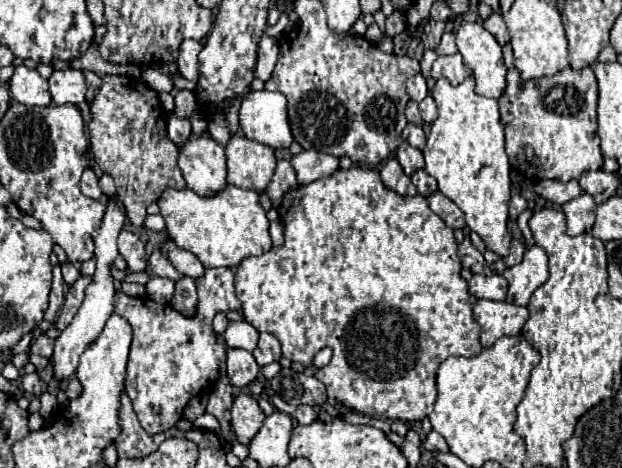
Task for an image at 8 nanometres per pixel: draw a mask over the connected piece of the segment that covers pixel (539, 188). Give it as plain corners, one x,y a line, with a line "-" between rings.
542,179
542,181
538,181
538,183
534,185
534,191
536,191
540,197
544,197
544,199
548,199
548,201
552,201
552,203
558,203
558,205
564,205
564,203
576,199
576,197
582,193
582,189
580,189
580,185
578,185
578,179
572,179
572,181
568,181
568,183

